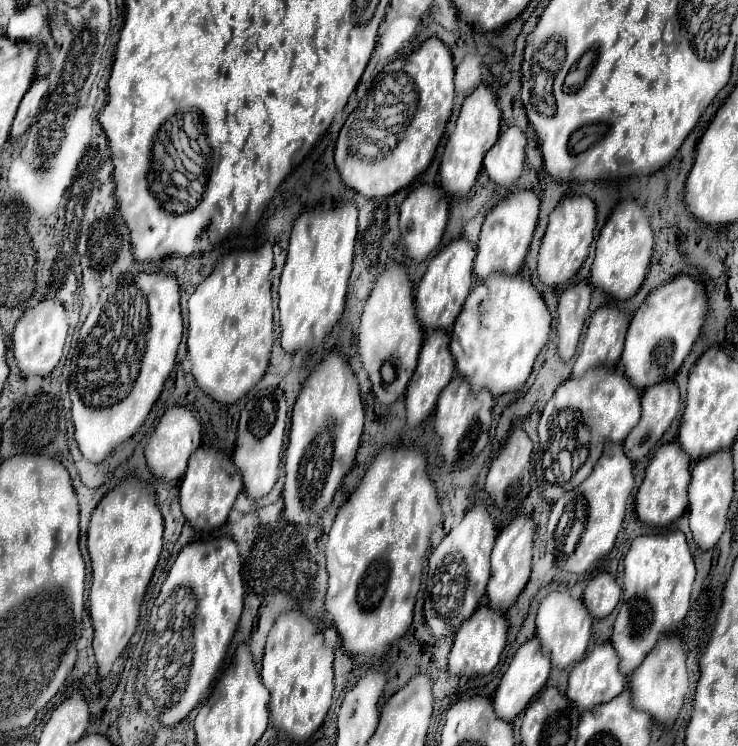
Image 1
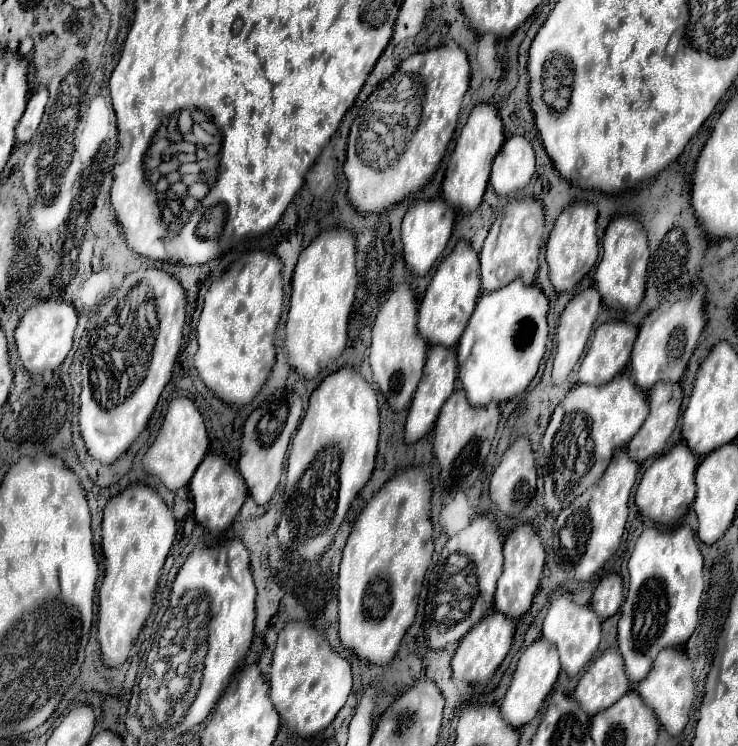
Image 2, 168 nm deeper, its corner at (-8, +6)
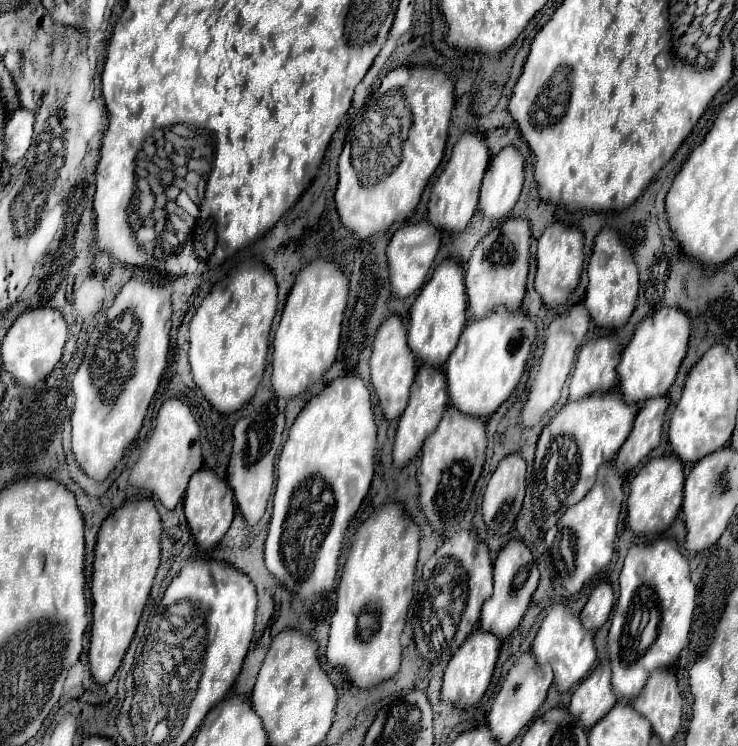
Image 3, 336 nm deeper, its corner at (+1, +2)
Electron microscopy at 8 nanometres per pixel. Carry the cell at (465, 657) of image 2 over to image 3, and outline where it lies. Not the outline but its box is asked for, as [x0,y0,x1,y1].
[442,629,500,707]

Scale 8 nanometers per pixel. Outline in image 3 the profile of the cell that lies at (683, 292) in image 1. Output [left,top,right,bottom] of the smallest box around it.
[618,307,690,403]

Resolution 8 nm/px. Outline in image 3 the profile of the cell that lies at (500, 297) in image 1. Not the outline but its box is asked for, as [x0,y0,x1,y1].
[446,307,536,417]

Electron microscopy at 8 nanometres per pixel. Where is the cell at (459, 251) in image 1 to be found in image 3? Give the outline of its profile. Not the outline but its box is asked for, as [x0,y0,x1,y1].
[408,259,466,367]

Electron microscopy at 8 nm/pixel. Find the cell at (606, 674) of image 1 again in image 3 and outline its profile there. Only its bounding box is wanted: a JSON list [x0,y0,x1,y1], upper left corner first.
[568,661,618,729]

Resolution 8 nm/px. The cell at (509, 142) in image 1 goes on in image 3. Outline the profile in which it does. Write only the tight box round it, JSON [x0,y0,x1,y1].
[480,147,524,221]

